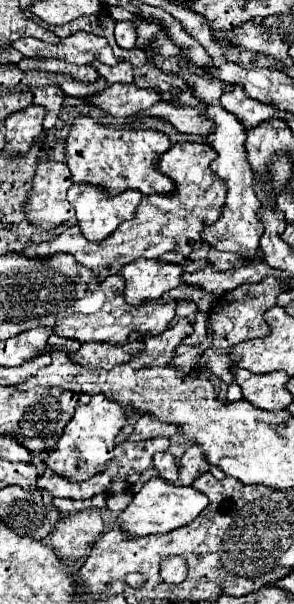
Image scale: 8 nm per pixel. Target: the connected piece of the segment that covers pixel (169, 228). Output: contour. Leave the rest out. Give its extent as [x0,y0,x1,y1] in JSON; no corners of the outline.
[22,144,226,280]

